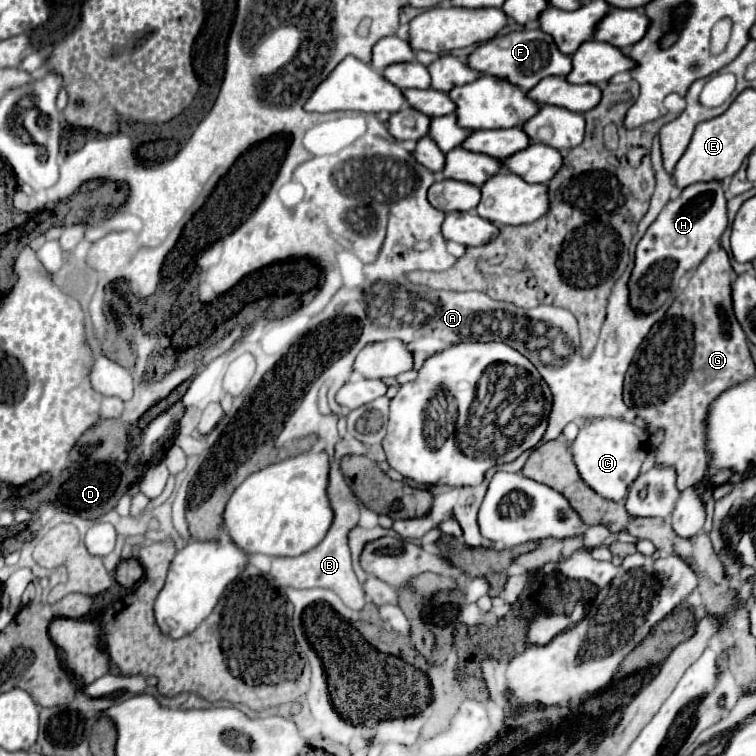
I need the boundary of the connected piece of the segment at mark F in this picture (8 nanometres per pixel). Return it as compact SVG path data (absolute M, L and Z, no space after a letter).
M529 30L529 32L509 32L505 36L495 36L483 44L479 44L467 60L469 68L479 74L495 76L497 80L507 80L523 92L531 90L539 80L547 76L567 76L571 72L571 58L561 54L555 48L555 42L551 36L547 36L541 30Z

